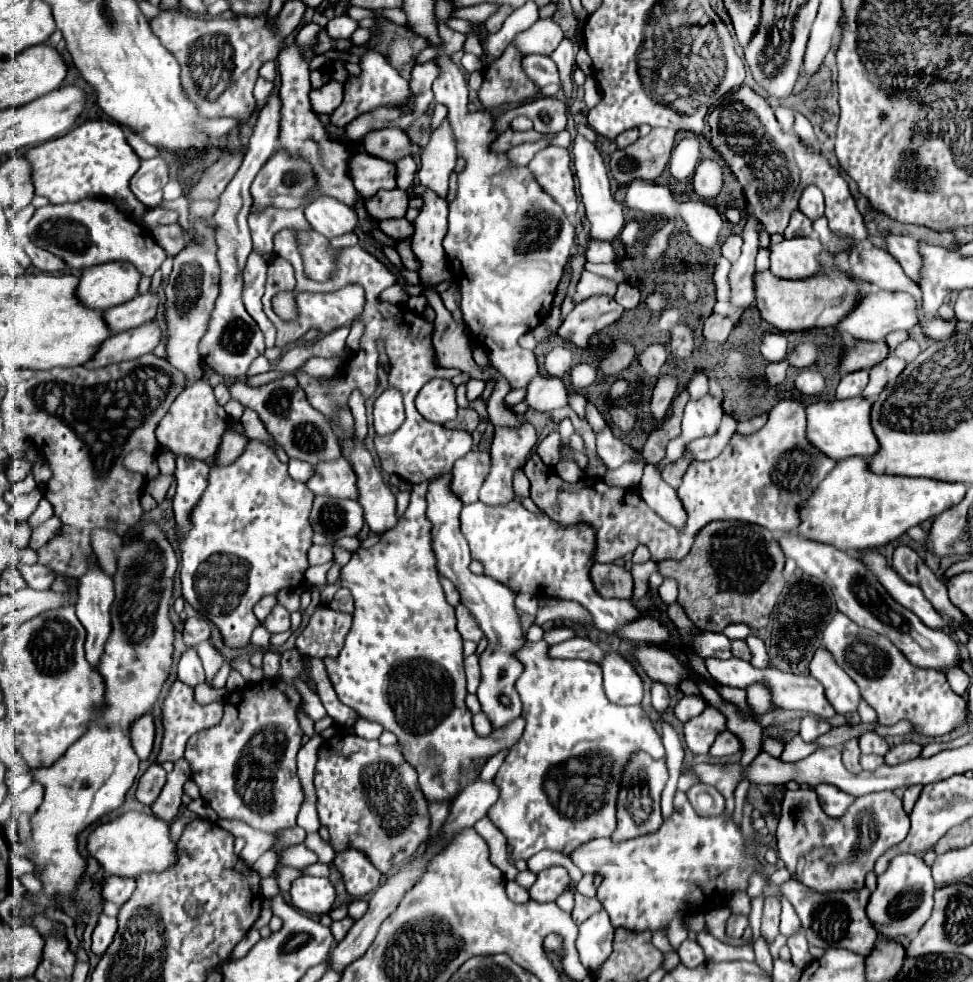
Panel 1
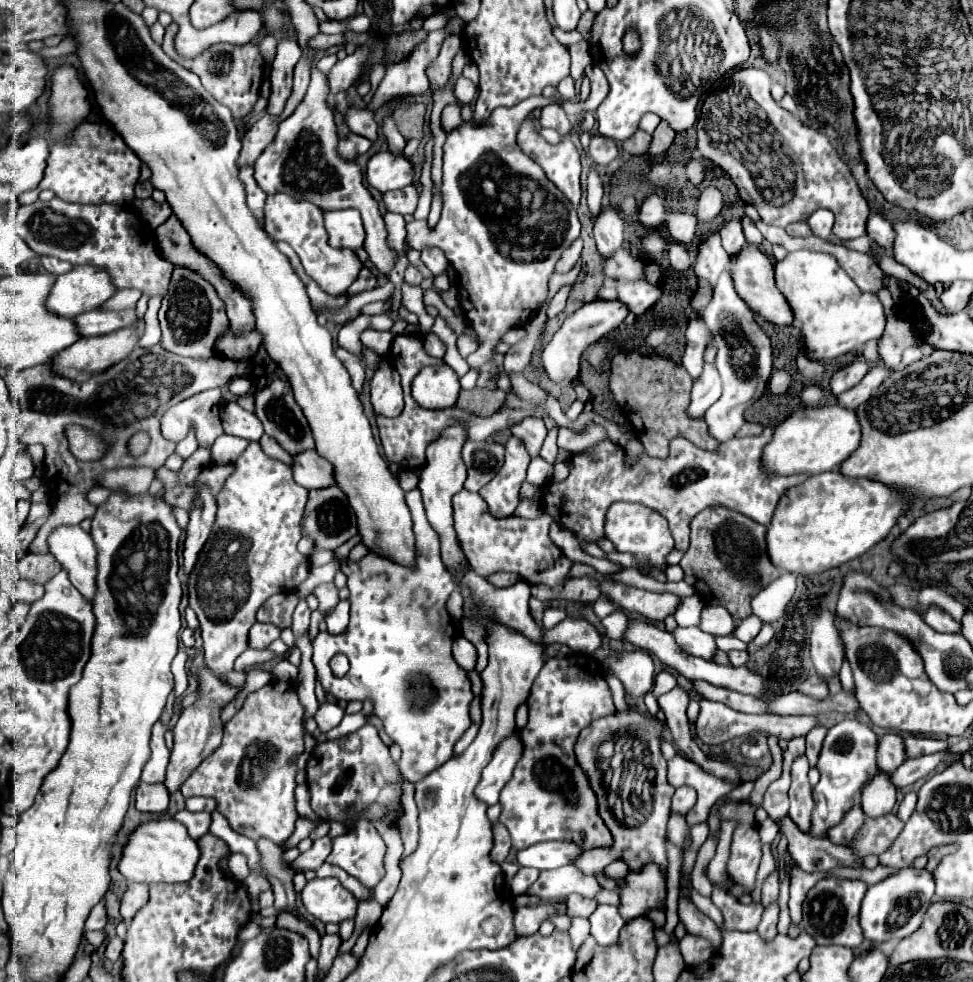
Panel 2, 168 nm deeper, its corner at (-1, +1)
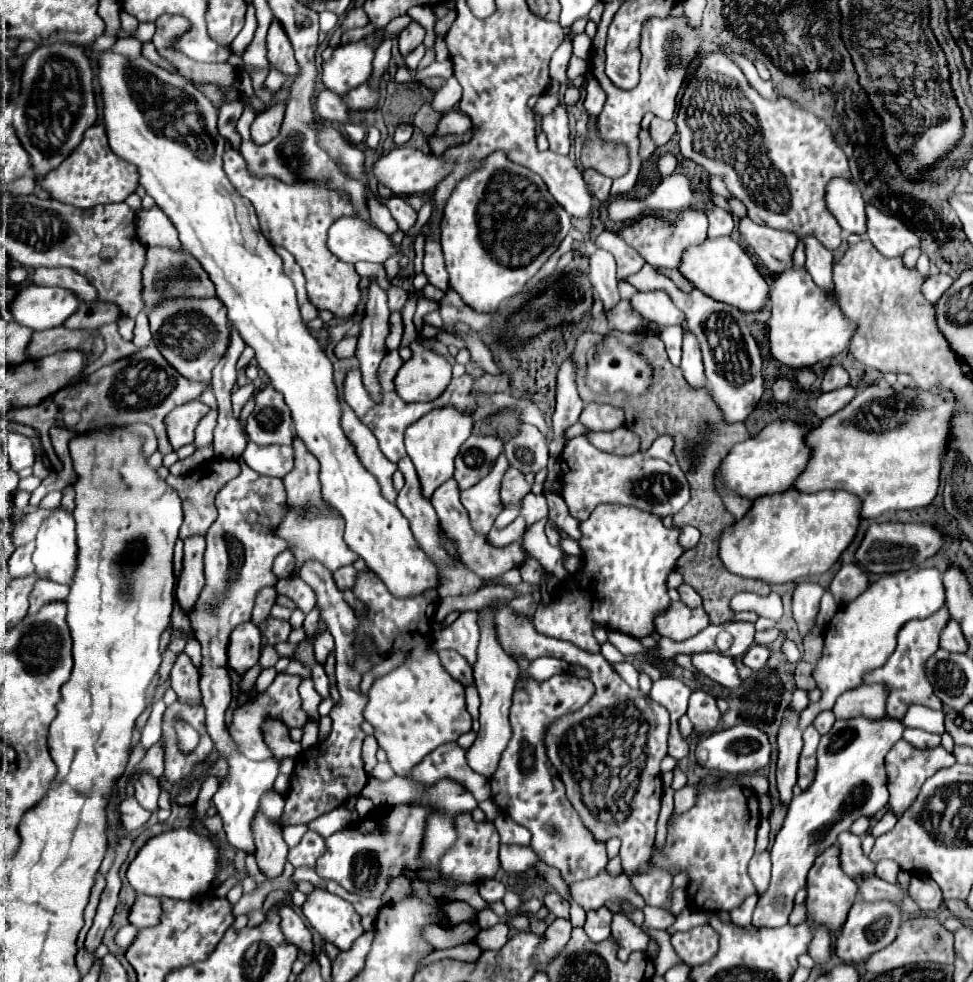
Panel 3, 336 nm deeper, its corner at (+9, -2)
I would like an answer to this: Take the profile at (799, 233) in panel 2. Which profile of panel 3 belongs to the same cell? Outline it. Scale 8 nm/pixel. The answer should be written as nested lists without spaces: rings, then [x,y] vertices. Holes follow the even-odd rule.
[[[747,217],[741,219],[739,231],[771,273],[791,267],[791,253],[799,243],[797,235],[793,235],[791,231],[757,225]]]

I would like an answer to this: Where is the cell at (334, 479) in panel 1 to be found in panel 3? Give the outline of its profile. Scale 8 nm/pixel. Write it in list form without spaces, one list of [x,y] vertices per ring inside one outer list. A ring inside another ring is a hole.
[[[249,441],[247,449],[243,451],[243,459],[245,463],[255,469],[261,475],[269,475],[269,477],[285,477],[289,471],[293,471],[295,465],[295,451],[293,447],[287,445],[269,445],[269,447],[261,447],[255,445],[253,441]]]

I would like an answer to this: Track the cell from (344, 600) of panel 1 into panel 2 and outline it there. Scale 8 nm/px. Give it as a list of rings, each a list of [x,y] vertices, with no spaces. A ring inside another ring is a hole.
[[[339,602],[337,608],[327,616],[327,632],[329,634],[341,634],[345,632],[347,624],[349,624],[349,602]]]

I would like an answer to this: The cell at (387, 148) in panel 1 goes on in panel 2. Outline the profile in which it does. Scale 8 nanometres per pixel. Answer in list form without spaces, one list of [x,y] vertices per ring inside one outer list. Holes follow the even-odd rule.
[[[349,106],[347,112],[345,112],[345,124],[349,126],[351,132],[361,134],[361,136],[369,138],[371,142],[377,140],[377,122],[373,120],[373,112],[371,110]]]

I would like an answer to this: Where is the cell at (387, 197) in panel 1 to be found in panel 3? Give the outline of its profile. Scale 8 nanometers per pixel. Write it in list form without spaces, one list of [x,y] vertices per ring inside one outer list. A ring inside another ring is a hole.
[[[393,195],[391,199],[387,199],[385,205],[391,211],[391,215],[397,221],[397,225],[399,225],[401,231],[409,231],[409,227],[417,221],[417,213],[411,209],[411,205],[403,197]]]

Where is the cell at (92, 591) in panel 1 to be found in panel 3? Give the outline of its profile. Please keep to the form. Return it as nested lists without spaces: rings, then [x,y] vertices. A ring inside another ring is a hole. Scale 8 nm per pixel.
[[[57,509],[43,521],[37,533],[33,563],[39,579],[65,583],[67,587],[71,585],[73,571],[77,569],[77,535],[73,515]]]

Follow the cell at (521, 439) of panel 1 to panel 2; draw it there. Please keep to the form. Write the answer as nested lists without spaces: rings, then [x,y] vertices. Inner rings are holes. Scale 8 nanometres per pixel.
[[[509,438],[509,442],[505,444],[505,450],[507,450],[505,452],[507,460],[503,468],[497,472],[497,476],[491,482],[487,482],[479,490],[479,496],[487,502],[489,512],[497,518],[511,516],[513,510],[517,508],[519,488],[521,488],[521,482],[525,480],[525,472],[531,460],[523,444],[519,444],[519,440],[515,438]]]

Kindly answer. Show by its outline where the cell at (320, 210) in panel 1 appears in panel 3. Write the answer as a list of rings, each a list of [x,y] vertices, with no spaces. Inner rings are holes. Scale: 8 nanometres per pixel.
[[[341,217],[329,227],[327,247],[345,263],[385,263],[395,255],[389,237],[359,217]]]

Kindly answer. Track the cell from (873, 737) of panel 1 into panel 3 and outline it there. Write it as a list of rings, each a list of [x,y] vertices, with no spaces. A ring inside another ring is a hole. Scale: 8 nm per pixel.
[[[903,739],[897,741],[891,751],[887,753],[885,757],[885,767],[887,767],[887,787],[889,787],[889,809],[895,813],[895,815],[901,815],[917,797],[921,785],[925,783],[927,777],[931,777],[935,771],[943,769],[943,767],[949,767],[955,763],[955,757],[949,755],[943,747],[935,747],[935,749],[925,749],[925,751],[919,751],[915,747],[911,747],[909,743],[905,743]]]

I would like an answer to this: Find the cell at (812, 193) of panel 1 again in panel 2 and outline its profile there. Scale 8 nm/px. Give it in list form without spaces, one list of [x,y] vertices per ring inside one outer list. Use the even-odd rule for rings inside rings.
[[[817,210],[809,216],[807,224],[811,226],[811,232],[817,238],[827,240],[831,236],[831,228],[833,228],[833,214],[829,210]]]

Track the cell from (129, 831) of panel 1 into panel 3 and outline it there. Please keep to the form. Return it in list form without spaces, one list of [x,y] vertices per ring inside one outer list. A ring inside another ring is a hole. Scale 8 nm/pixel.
[[[171,829],[151,837],[129,863],[125,877],[135,893],[173,899],[195,899],[209,891],[217,877],[217,845],[193,829]]]

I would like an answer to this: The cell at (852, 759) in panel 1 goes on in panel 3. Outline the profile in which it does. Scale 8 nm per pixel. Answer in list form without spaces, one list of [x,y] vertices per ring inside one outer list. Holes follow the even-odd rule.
[[[853,717],[847,721],[835,721],[831,731],[821,737],[819,749],[817,749],[817,773],[809,789],[805,789],[801,795],[793,797],[783,829],[777,833],[775,843],[771,847],[771,863],[773,863],[773,873],[771,873],[771,885],[765,895],[759,897],[757,909],[753,913],[753,925],[755,927],[781,927],[787,923],[787,917],[793,909],[793,897],[799,889],[805,887],[807,873],[821,855],[821,851],[829,849],[841,831],[847,831],[851,823],[859,815],[875,815],[879,809],[883,809],[889,801],[889,791],[887,791],[887,775],[885,775],[885,753],[901,739],[905,725],[897,719],[865,719],[865,717]]]

